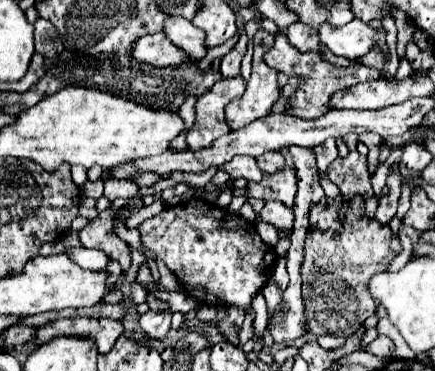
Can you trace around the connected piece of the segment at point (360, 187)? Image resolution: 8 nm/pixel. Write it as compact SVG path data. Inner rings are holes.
M350 151L348 157L338 157L328 167L326 176L340 189L340 195L344 199L342 207L338 211L338 219L344 219L346 213L346 203L355 195L360 195L362 199L372 195L372 185L370 185L370 175L366 169L366 157L360 155L358 151Z

